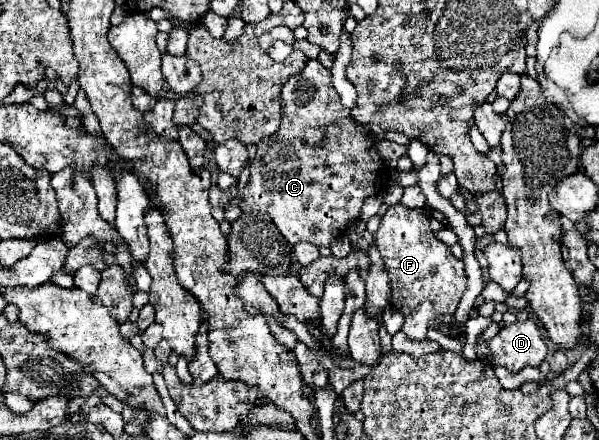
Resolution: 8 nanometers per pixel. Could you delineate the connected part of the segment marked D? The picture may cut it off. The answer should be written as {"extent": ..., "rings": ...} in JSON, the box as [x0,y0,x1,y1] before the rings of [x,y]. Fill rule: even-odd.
{"extent":[490,319,548,371],"rings":[[[532,319],[504,325],[498,335],[490,339],[490,349],[492,363],[504,365],[510,371],[520,371],[524,365],[538,367],[548,355],[542,331]]]}

